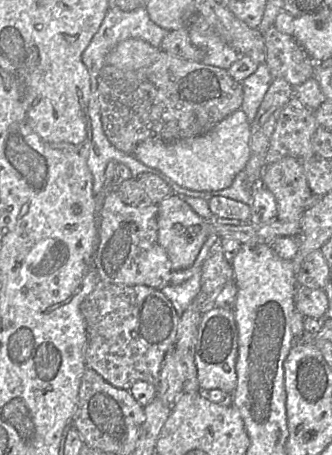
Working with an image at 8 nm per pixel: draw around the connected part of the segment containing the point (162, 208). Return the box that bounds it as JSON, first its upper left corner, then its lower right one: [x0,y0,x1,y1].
[158,194,209,270]

